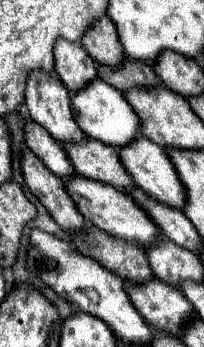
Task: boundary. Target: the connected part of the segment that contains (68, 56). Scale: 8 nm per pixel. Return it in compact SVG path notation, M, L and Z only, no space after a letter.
M61 39L55 45L55 73L69 93L77 93L97 79L97 65L81 45Z

